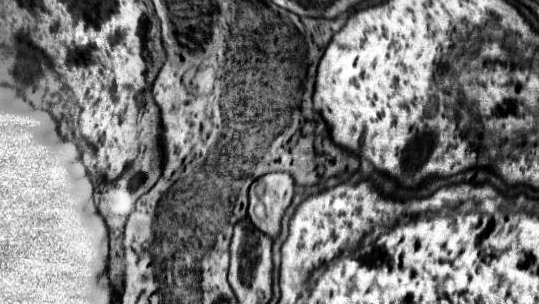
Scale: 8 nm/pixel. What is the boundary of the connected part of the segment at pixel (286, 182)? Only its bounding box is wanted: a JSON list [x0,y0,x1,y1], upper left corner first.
[249,172,295,238]

